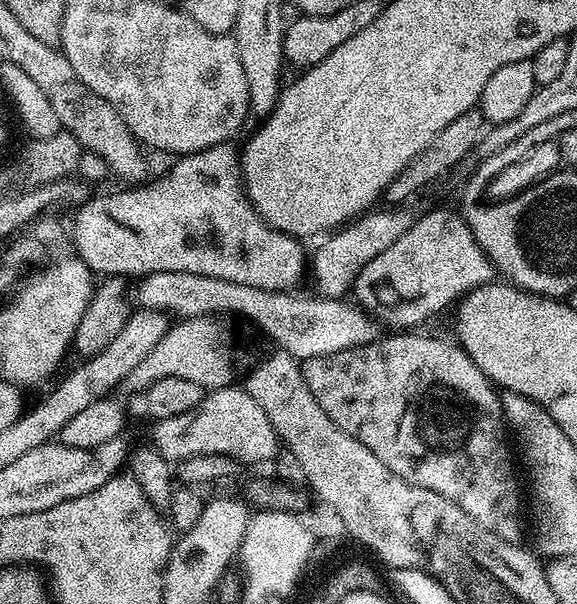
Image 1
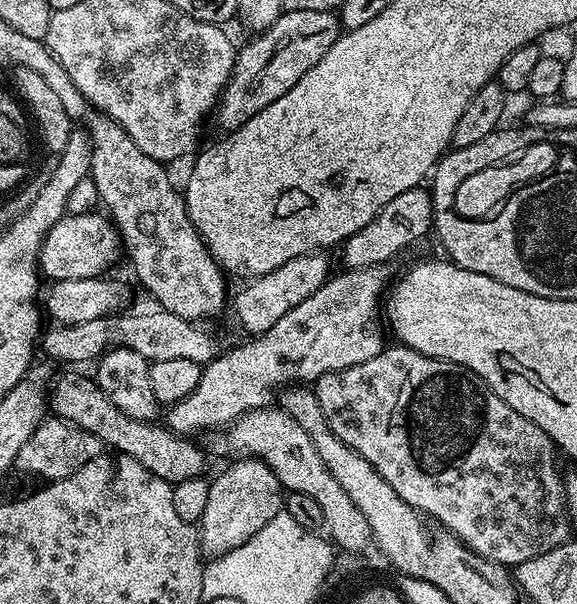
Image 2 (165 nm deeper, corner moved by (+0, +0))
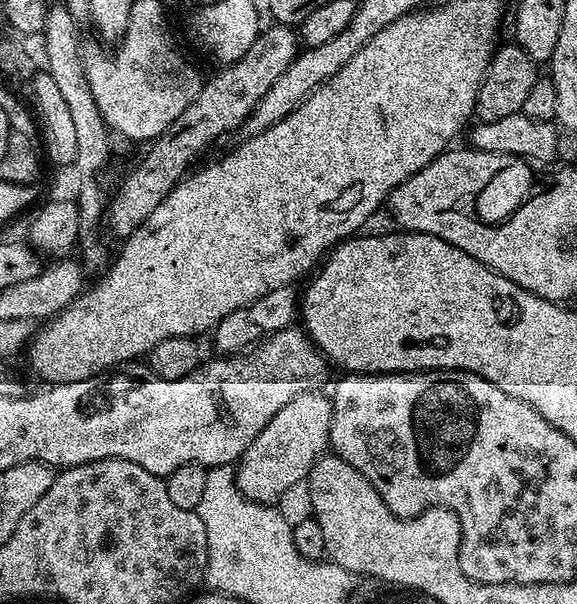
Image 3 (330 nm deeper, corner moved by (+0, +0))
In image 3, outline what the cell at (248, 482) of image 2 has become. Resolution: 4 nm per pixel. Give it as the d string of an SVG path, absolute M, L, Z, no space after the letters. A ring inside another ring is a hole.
M313 390L286 402L282 410L254 438L234 468L236 489L253 504L272 506L283 492L288 492L308 475L313 460L325 451L328 444L330 400L323 391Z

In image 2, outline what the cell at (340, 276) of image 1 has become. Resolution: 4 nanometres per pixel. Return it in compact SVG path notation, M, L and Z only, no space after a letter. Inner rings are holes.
M312 253L292 258L270 274L255 277L246 288L234 298L234 312L239 324L249 335L260 335L268 330L282 315L289 313L294 306L320 289L328 279L331 270L325 253Z

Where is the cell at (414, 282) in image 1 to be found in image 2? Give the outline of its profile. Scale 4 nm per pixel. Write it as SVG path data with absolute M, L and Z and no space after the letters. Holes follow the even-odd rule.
M380 266L373 268L362 268L352 270L340 270L340 273L329 275L323 286L315 290L314 294L311 294L304 302L294 306L289 313L282 315L282 318L278 319L272 327L266 330L260 335L253 335L248 338L245 344L240 344L237 348L232 348L229 352L226 350L221 351L215 359L212 359L208 363L203 365L200 377L198 378L198 384L194 386L194 390L189 393L188 396L182 398L176 404L171 405L167 409L168 421L166 421L167 427L172 432L179 434L184 438L192 438L195 432L204 432L207 428L221 428L221 430L227 429L235 420L240 416L244 416L247 412L252 412L256 408L267 408L277 399L278 393L285 386L295 385L297 382L314 382L322 374L330 374L331 372L337 372L338 370L346 370L350 366L354 366L358 362L366 362L370 358L374 358L380 352L384 351L386 347L386 341L384 336L380 333L380 324L376 320L372 320L372 311L376 308L376 299L383 297L386 292L386 283L384 284L384 271L385 269Z

